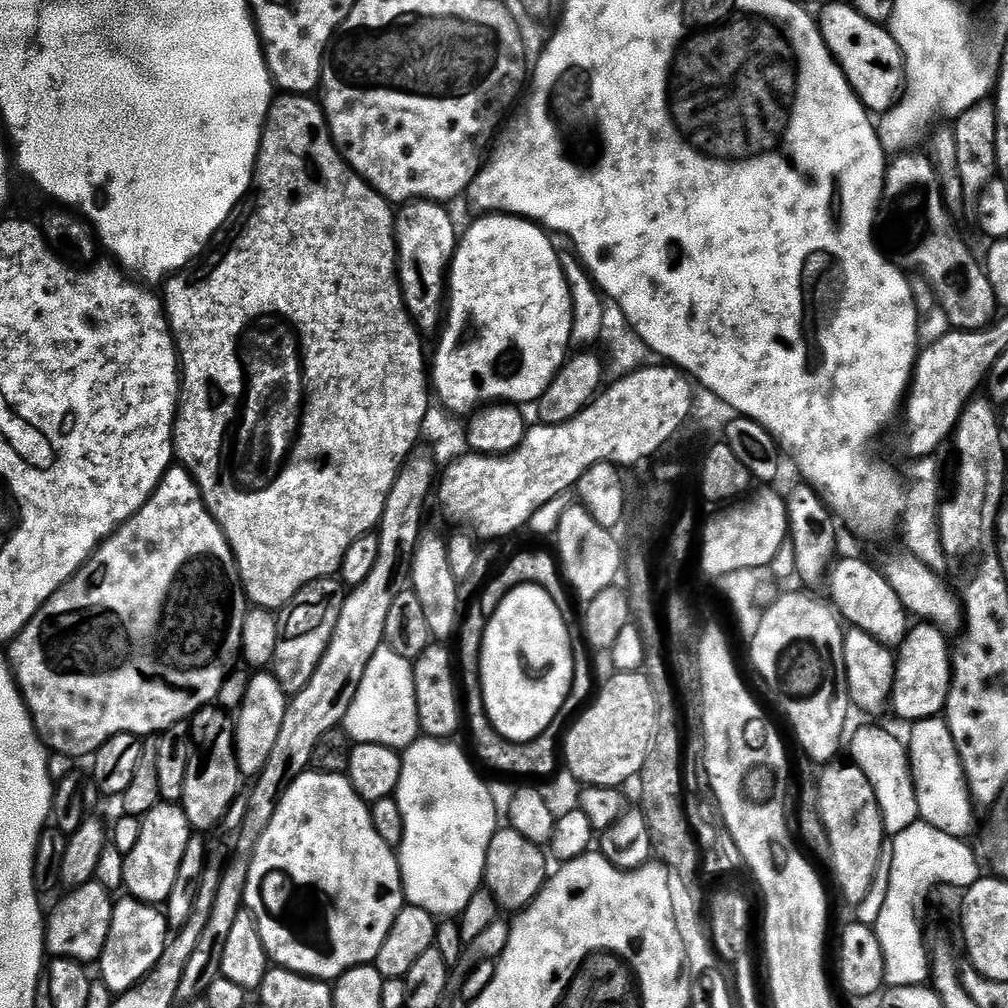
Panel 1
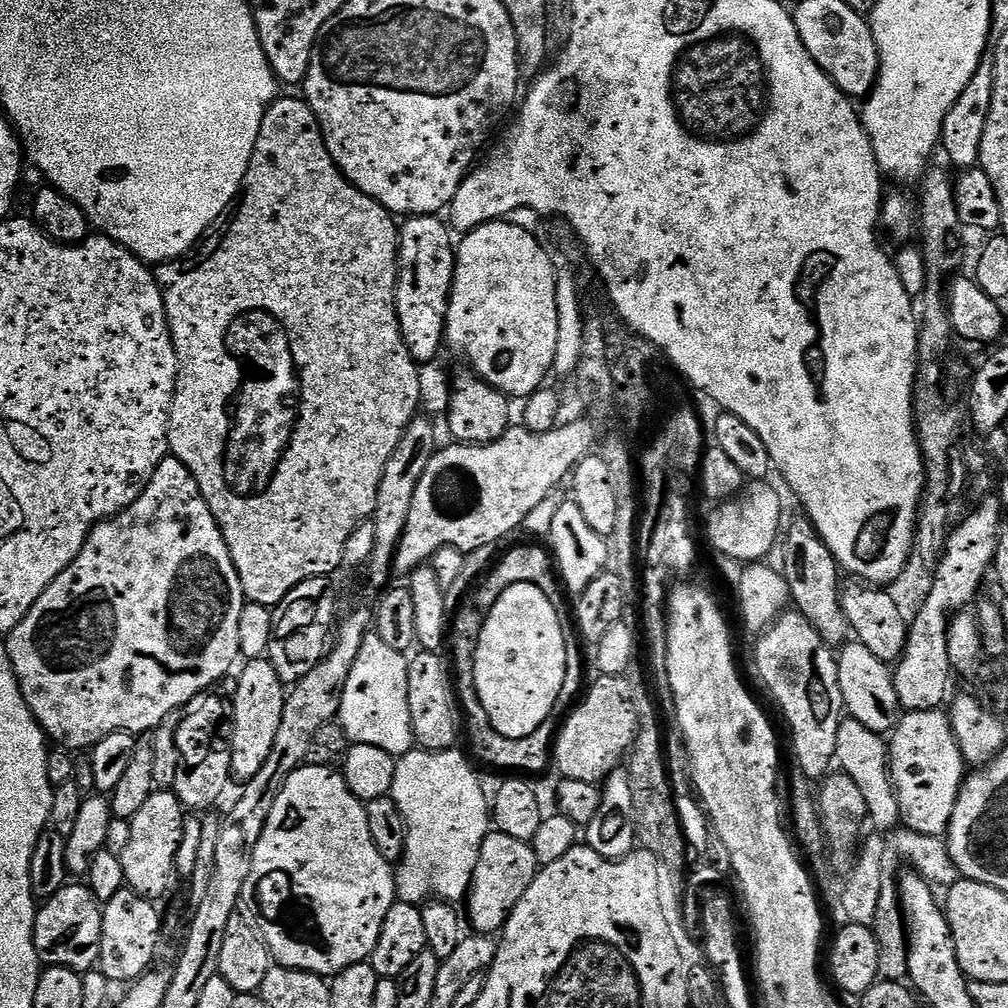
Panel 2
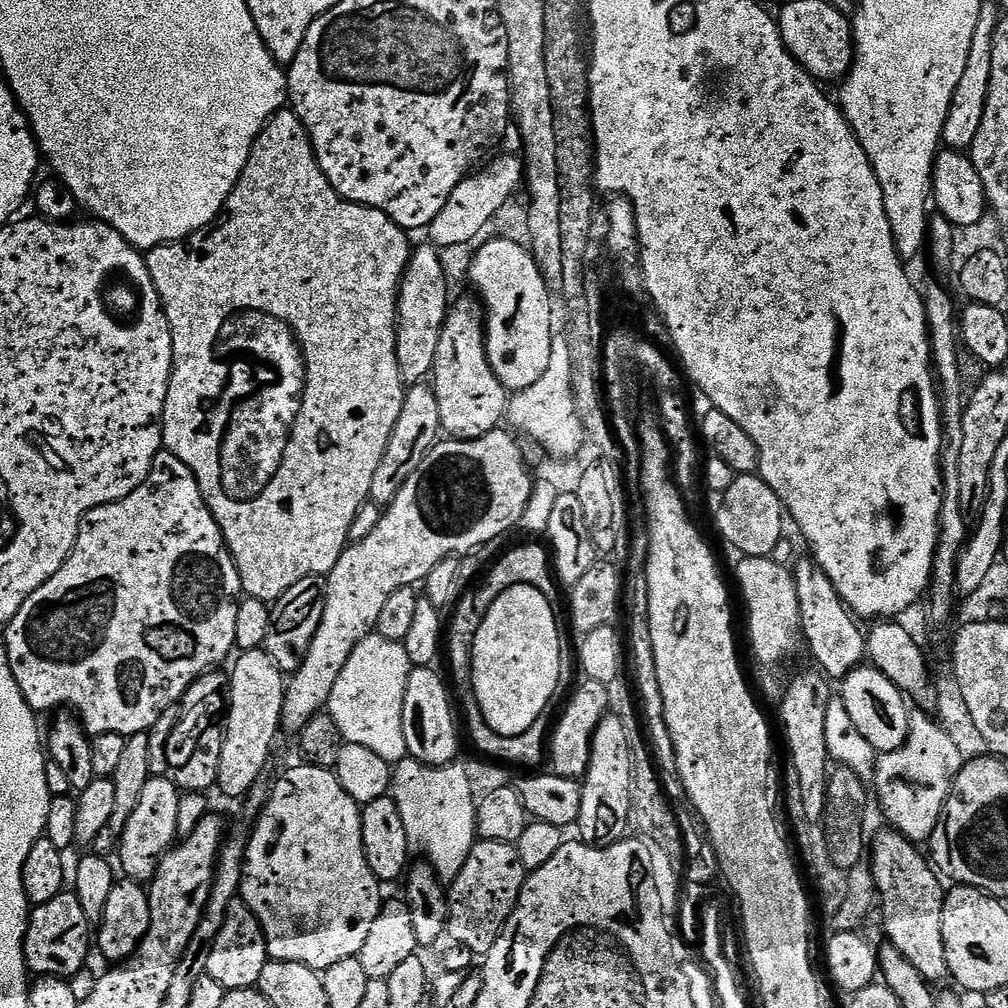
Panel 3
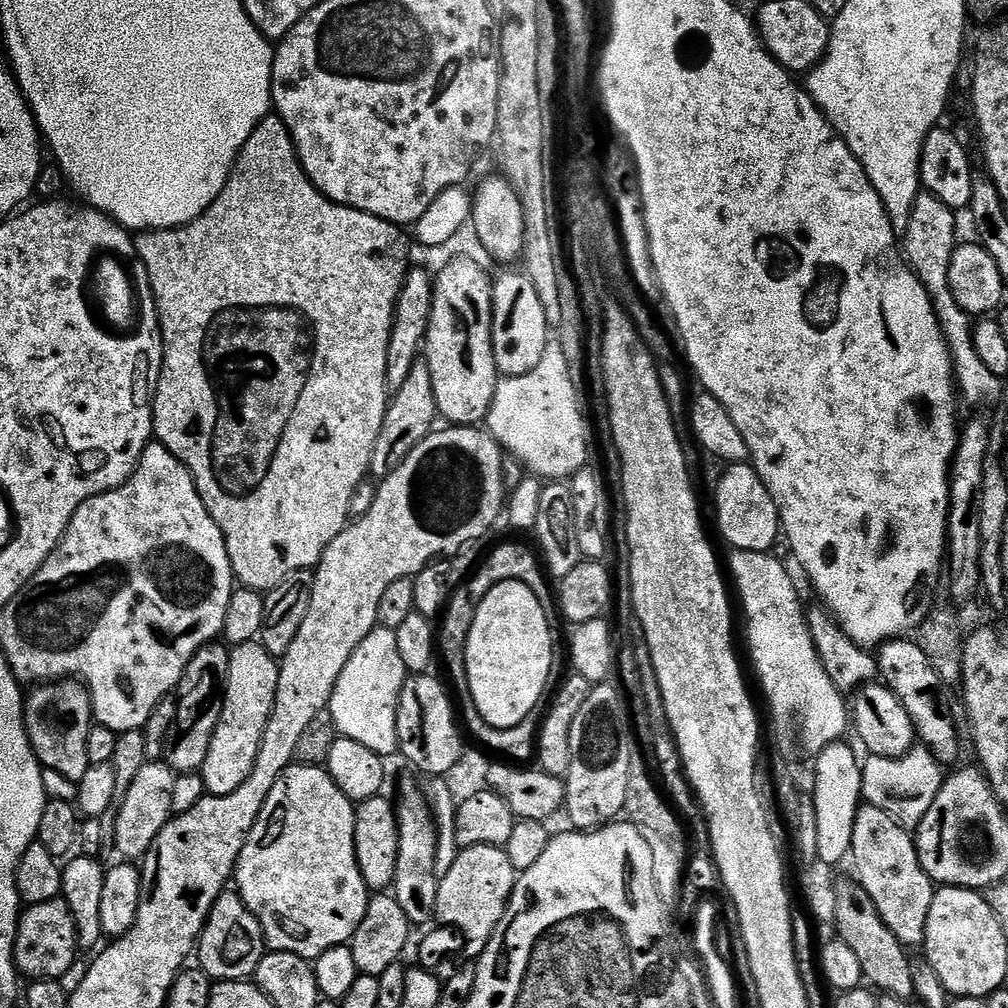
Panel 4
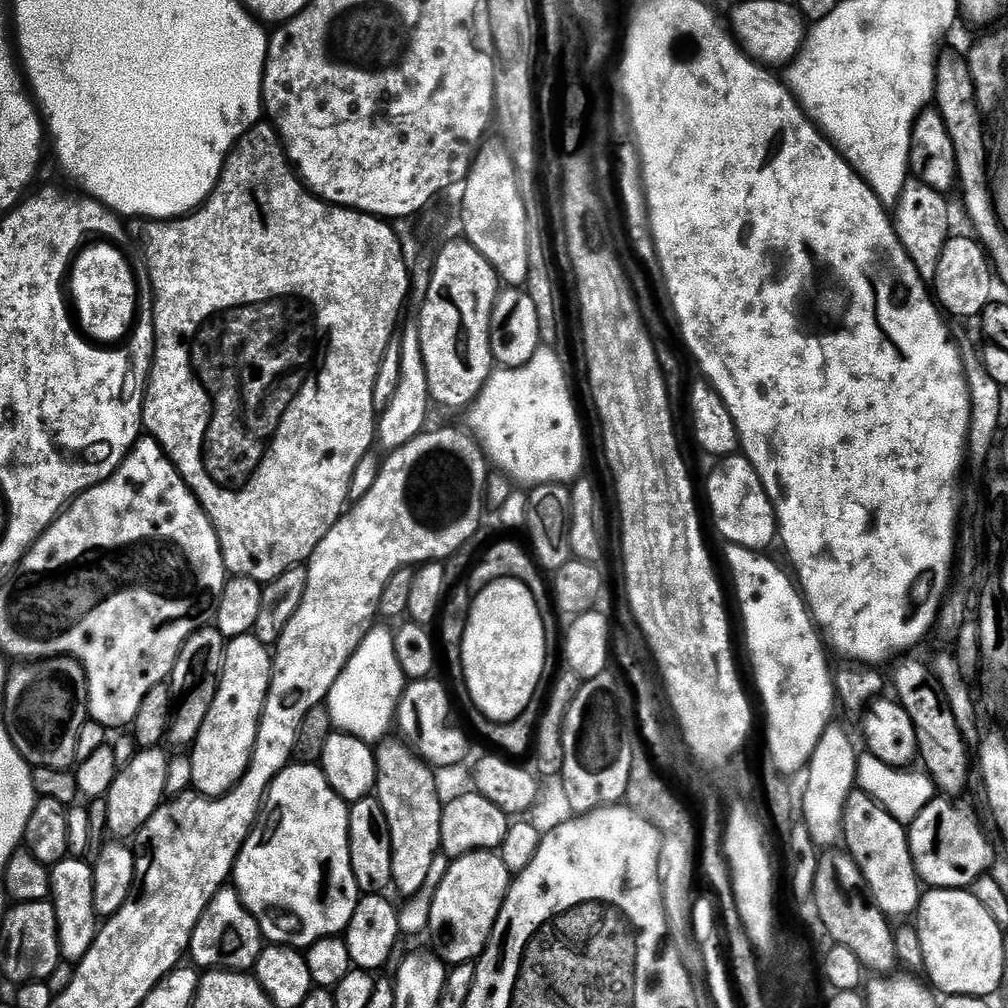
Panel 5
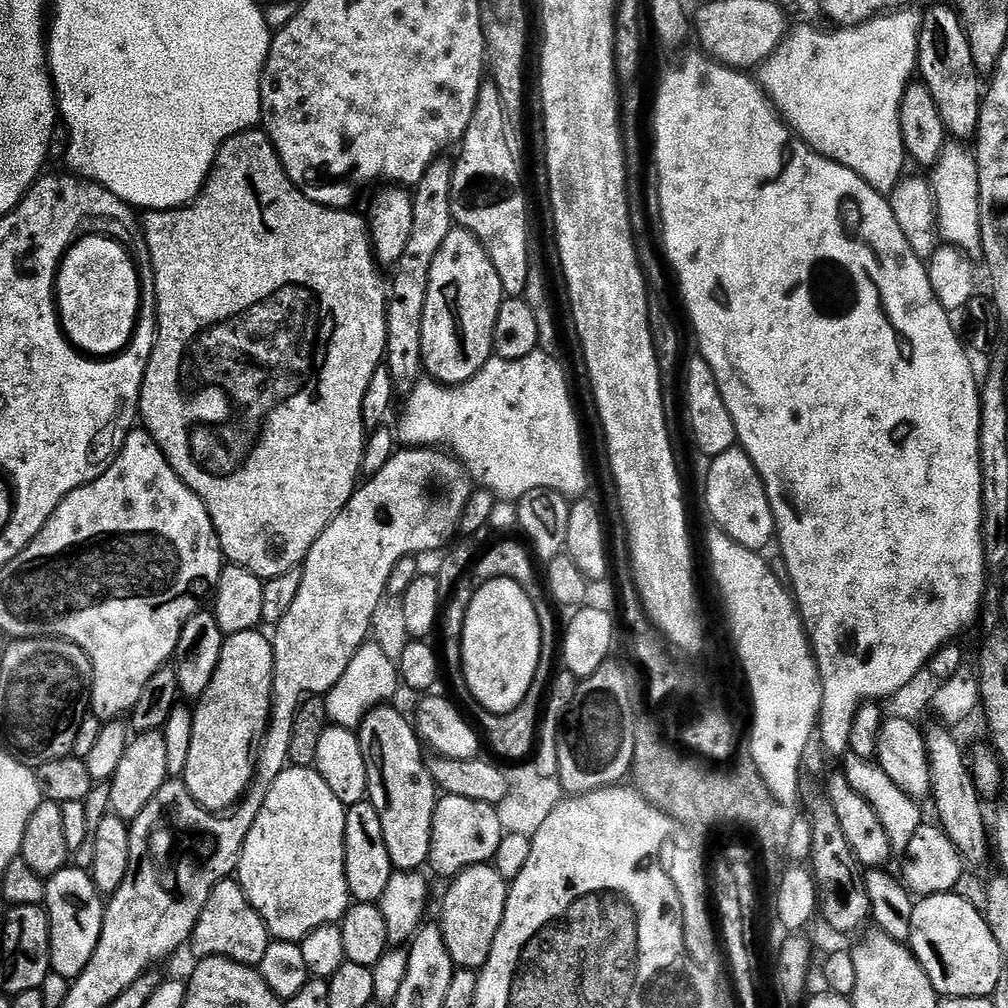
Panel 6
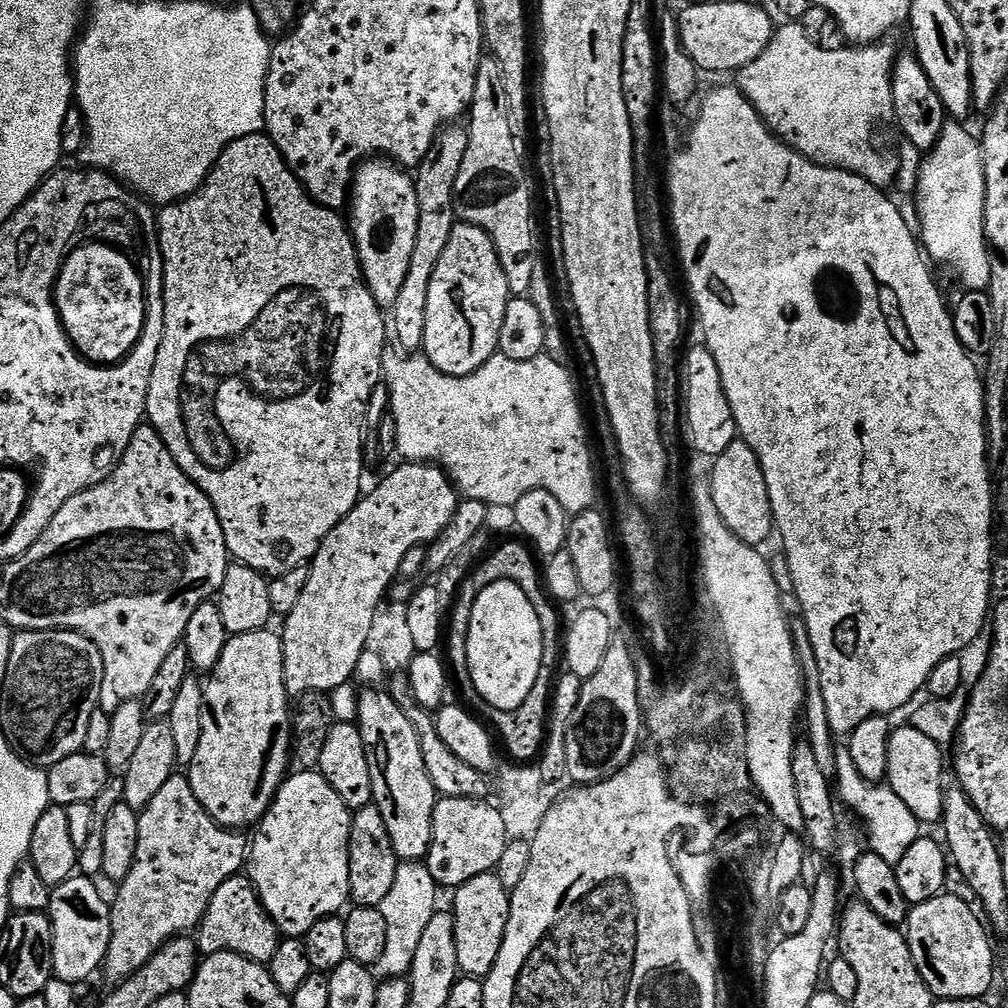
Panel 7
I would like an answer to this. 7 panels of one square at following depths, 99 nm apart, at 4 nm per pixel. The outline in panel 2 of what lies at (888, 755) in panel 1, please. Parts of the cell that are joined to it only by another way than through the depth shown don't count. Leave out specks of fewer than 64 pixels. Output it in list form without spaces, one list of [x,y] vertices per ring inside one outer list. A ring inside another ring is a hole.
[[[851,718],[841,719],[836,743],[836,760],[839,767],[851,774],[854,782],[858,782],[862,798],[866,798],[871,827],[877,833],[888,834],[901,823],[901,816],[899,798],[889,775],[889,745],[880,740],[883,739],[877,733],[866,730],[862,722]]]

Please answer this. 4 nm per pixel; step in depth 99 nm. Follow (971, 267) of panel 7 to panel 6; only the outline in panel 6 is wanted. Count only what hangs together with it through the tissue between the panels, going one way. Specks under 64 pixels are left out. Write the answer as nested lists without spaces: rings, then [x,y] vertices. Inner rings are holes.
[[[956,142],[947,143],[936,167],[931,171],[930,183],[936,201],[937,231],[947,244],[959,248],[977,243],[980,239],[980,211],[978,210],[978,182],[975,155]]]

